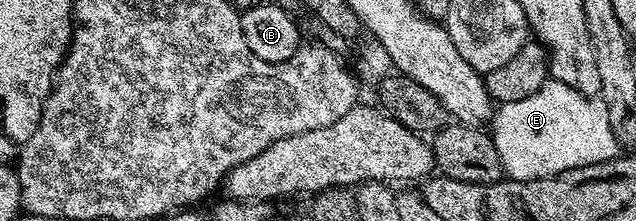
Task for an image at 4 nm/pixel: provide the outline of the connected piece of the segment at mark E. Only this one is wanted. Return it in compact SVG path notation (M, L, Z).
M553 78L547 79L546 84L536 90L536 94L520 98L520 102L497 105L492 116L493 124L494 148L501 156L503 173L511 180L543 180L564 170L612 160L620 152L604 102L600 98L580 94L572 90L572 86L564 86L564 82Z

